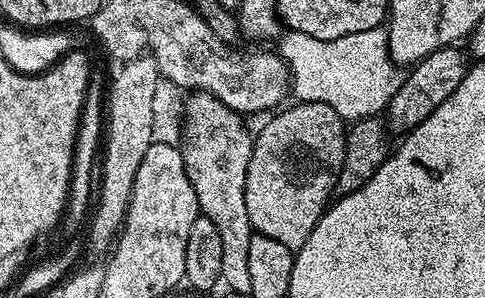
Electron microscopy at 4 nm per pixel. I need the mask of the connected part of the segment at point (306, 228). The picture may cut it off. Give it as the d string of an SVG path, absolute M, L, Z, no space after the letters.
M297 102L284 111L273 114L270 121L253 138L252 157L245 175L245 205L251 228L262 236L280 241L297 251L311 236L319 217L329 206L335 192L337 176L345 155L346 123L330 105L323 102Z

